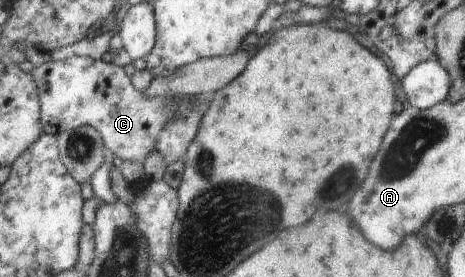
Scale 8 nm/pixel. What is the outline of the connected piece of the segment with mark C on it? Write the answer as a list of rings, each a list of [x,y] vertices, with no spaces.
[[[74,56],[64,61],[49,61],[39,67],[33,67],[30,72],[37,83],[40,95],[40,118],[43,121],[44,131],[55,135],[61,129],[76,129],[83,125],[93,127],[104,142],[107,153],[114,154],[117,161],[141,161],[156,148],[160,130],[168,124],[179,105],[186,105],[187,96],[165,93],[159,97],[149,98],[141,94],[137,86],[131,84],[129,76],[123,68],[111,62],[107,57],[97,59],[91,57]]]

